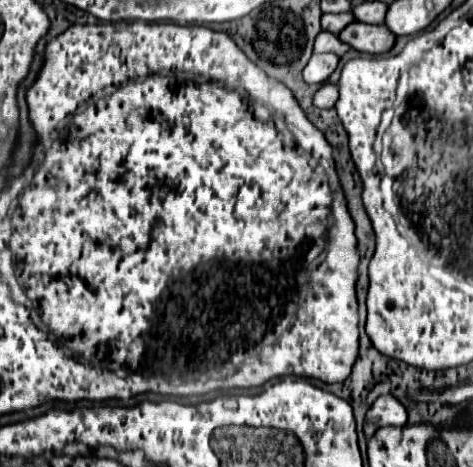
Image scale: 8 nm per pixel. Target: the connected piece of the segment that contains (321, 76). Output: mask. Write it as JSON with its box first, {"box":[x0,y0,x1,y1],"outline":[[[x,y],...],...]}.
{"box":[303,52,339,84],"outline":[[[331,52],[329,54],[313,54],[309,64],[303,70],[303,78],[309,84],[323,84],[335,72],[337,62],[339,62],[339,56],[335,56]]]}

